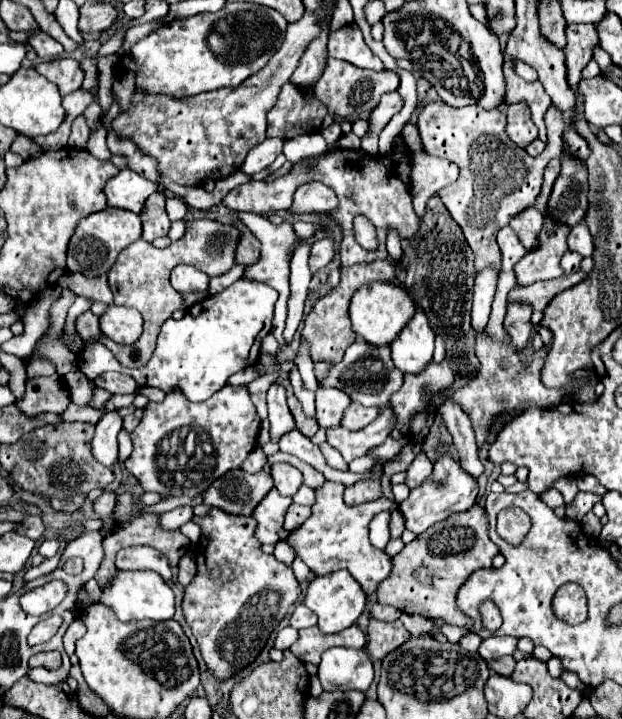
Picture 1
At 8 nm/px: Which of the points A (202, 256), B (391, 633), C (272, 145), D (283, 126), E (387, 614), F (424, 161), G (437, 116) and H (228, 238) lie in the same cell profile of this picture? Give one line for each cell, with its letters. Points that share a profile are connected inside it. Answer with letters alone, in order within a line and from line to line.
A H
B
C
D
E
F
G

